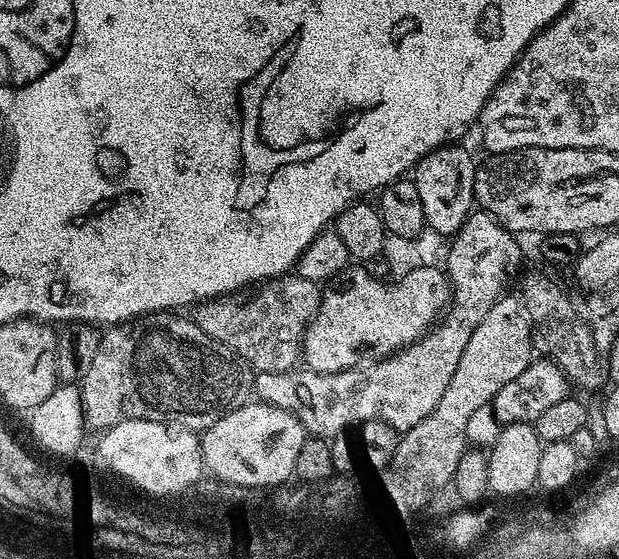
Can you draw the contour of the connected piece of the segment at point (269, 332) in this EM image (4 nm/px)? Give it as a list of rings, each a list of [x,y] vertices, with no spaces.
[[[287,274],[263,283],[258,290],[255,296],[248,297],[243,304],[237,304],[234,301],[237,299],[234,298],[222,298],[217,302],[199,302],[193,305],[192,319],[200,326],[200,330],[204,330],[204,334],[212,334],[212,338],[239,352],[251,369],[258,372],[282,372],[293,369],[303,355],[302,341],[322,309],[323,289],[308,278]]]

